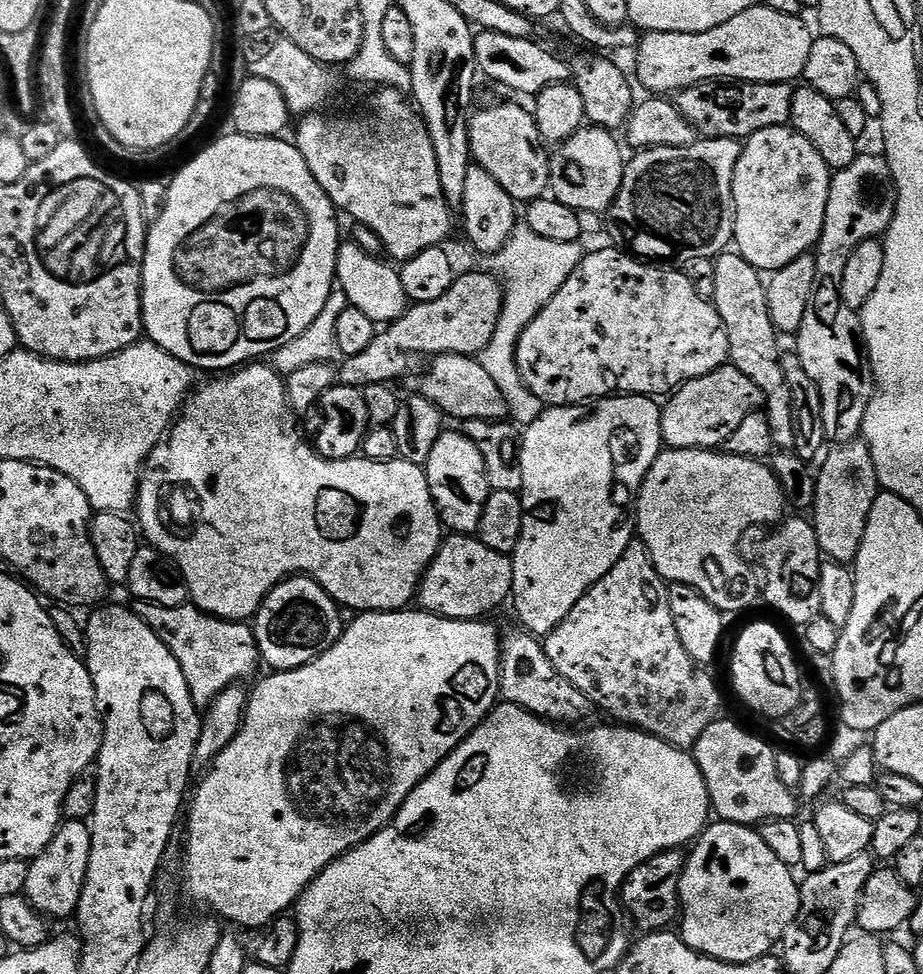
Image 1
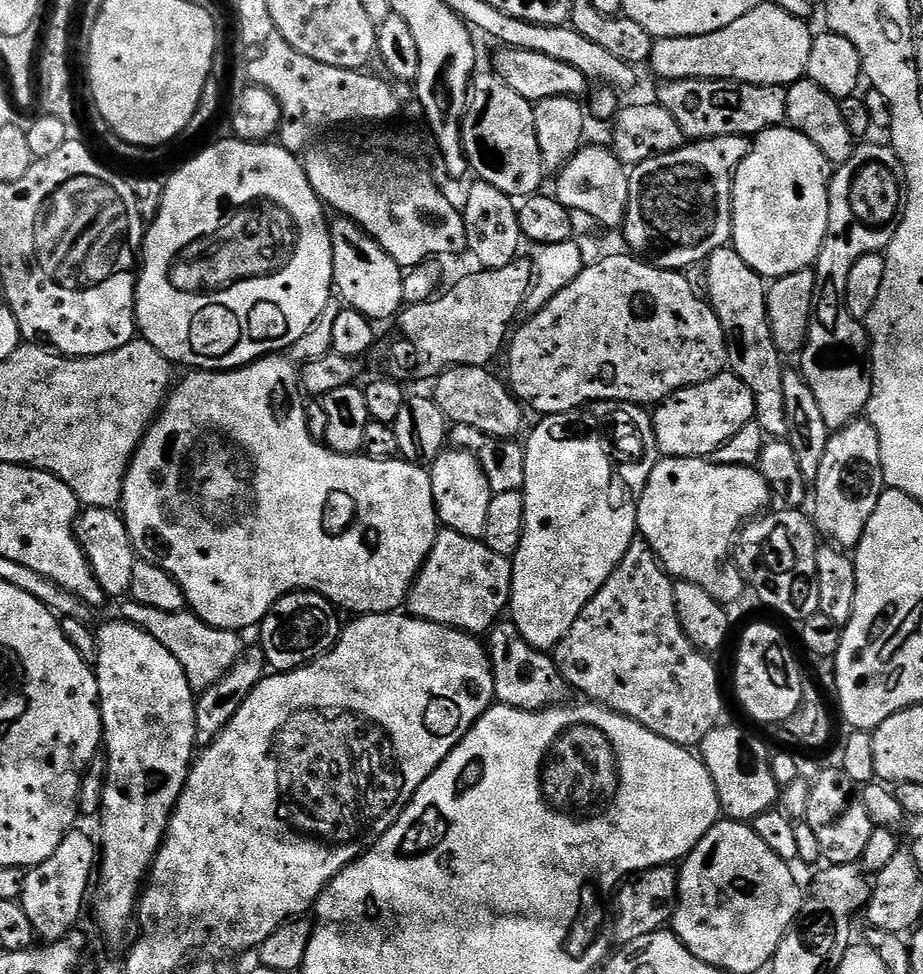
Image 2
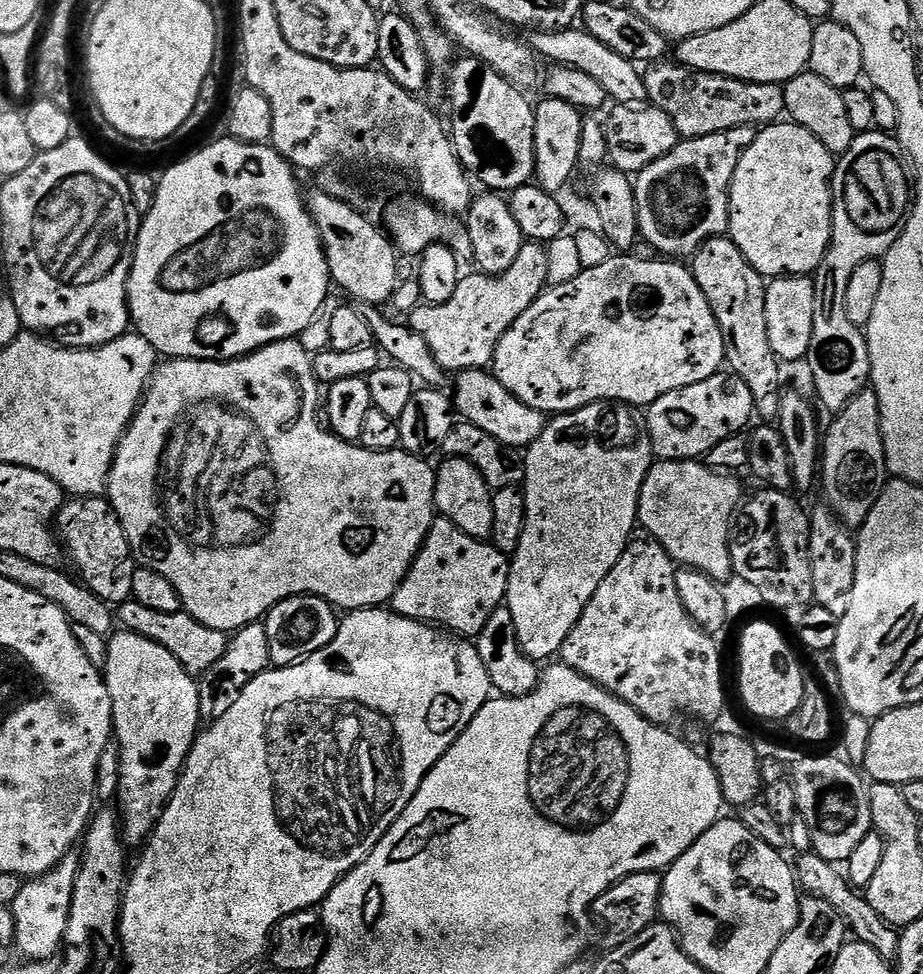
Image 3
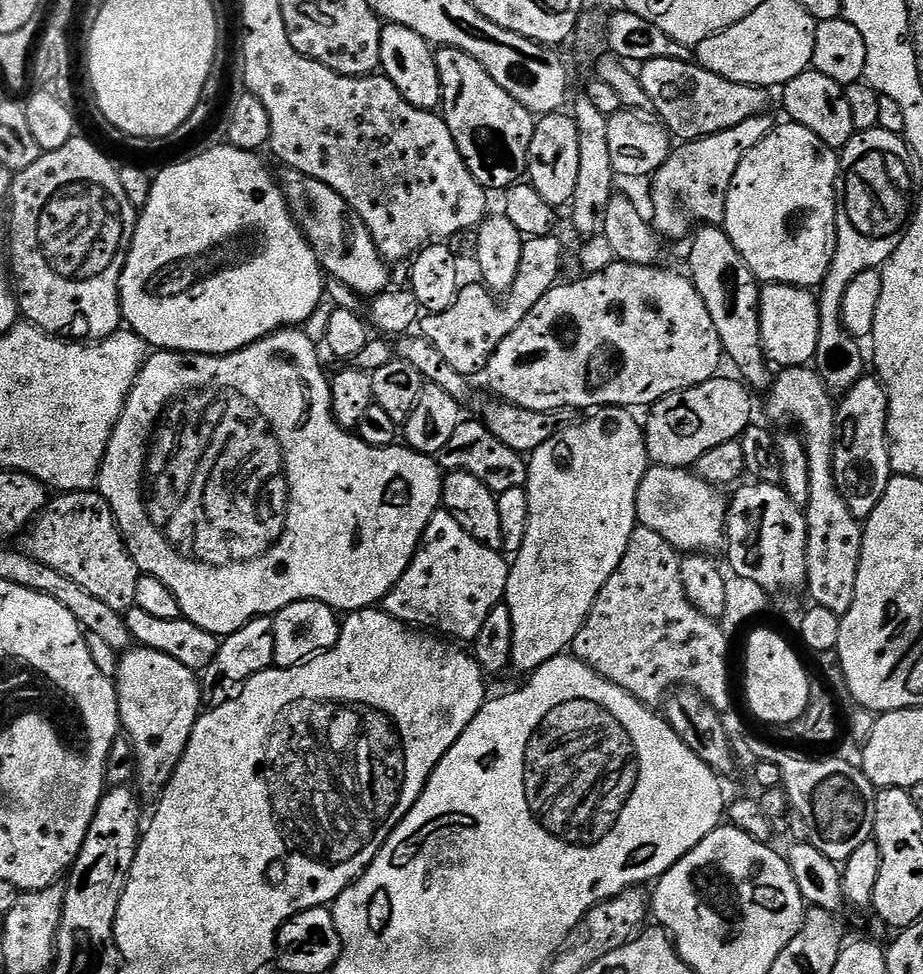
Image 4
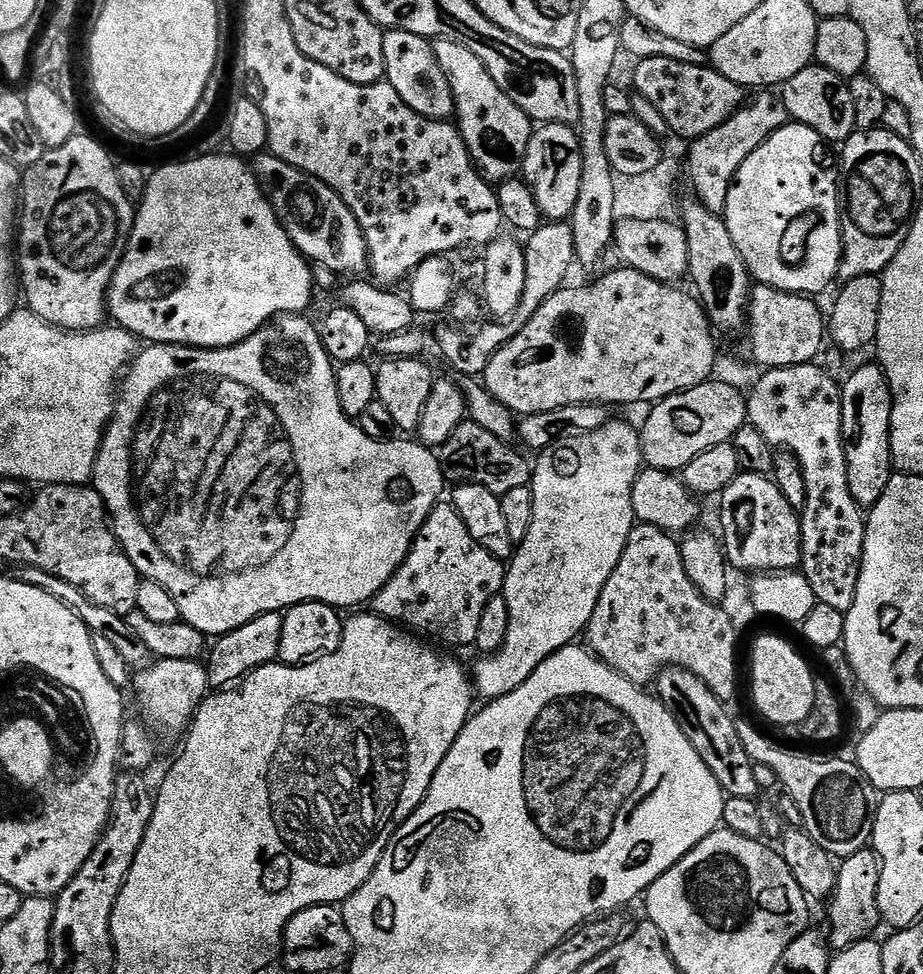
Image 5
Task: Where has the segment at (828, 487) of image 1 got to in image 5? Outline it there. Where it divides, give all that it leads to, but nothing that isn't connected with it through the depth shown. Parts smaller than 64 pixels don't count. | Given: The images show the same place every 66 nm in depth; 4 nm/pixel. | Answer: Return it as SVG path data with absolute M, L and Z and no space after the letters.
M872 362L872 364L864 364L861 368L854 369L849 374L848 381L843 381L840 401L842 402L842 434L844 435L844 454L850 494L861 509L868 510L878 502L878 498L882 498L888 480L894 474L890 438L888 437L892 425L892 391L888 389L888 380L879 363Z

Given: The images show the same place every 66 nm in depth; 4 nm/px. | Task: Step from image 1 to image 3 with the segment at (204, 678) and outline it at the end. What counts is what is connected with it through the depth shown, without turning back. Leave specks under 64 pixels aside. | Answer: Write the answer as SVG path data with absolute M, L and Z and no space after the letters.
M131 599L118 605L114 616L121 629L150 638L166 650L170 650L170 654L174 654L174 658L178 658L180 665L194 678L203 676L204 672L210 670L210 666L214 666L214 662L218 662L218 658L222 658L222 654L228 649L229 637L225 633L207 628L205 624L200 624L183 610L159 612Z

